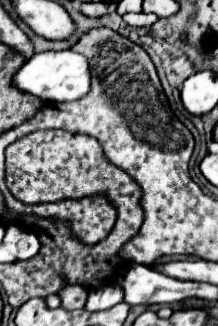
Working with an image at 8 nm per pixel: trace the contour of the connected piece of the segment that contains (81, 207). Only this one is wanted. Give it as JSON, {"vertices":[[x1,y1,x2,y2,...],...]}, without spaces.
{"vertices":[[103,195,69,199,63,203,41,203,41,209,33,211,39,217,67,219,73,227,73,233,87,245,105,239,117,219,115,207,111,207]]}

